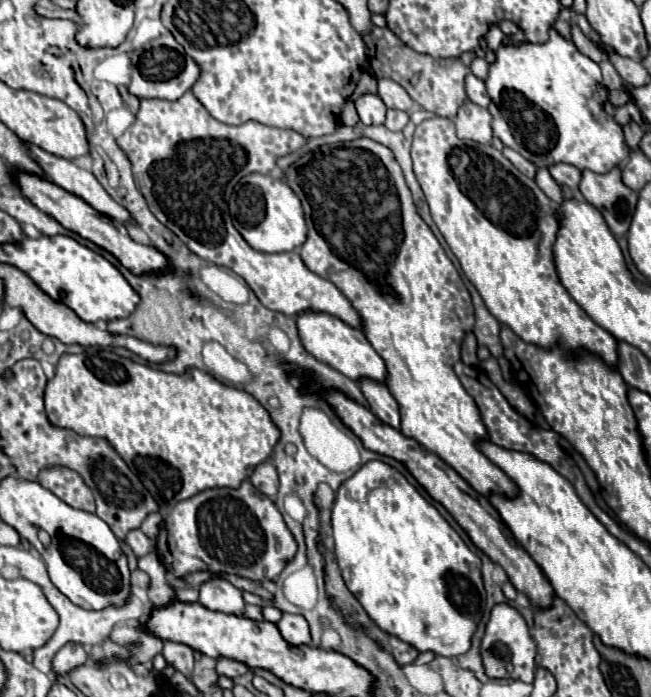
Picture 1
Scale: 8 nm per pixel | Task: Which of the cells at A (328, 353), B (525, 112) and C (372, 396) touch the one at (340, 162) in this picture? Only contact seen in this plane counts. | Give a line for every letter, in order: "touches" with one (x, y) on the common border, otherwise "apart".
A: touches (378, 355)
B: apart
C: touches (396, 403)

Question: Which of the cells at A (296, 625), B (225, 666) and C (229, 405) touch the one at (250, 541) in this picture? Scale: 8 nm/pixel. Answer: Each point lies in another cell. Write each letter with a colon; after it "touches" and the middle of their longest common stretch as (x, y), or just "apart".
A: apart
B: apart
C: touches (203, 491)

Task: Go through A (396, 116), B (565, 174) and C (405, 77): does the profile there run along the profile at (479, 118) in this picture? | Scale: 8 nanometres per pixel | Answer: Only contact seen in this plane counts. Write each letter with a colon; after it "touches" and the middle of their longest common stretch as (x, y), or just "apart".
A: apart
B: apart
C: touches (459, 107)

